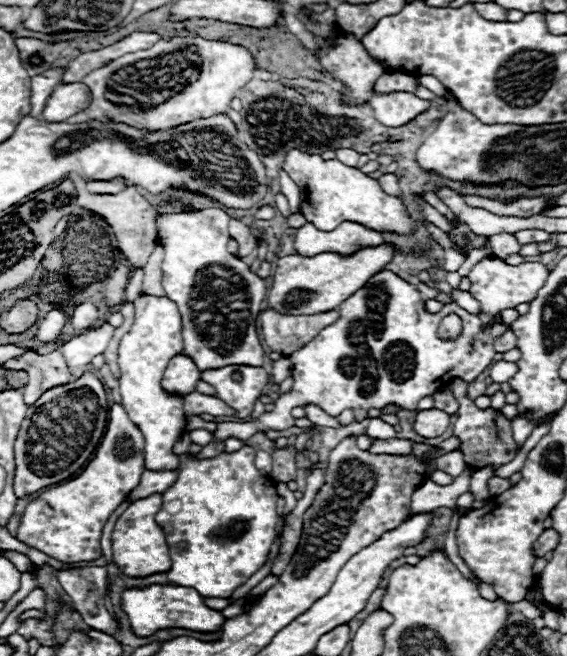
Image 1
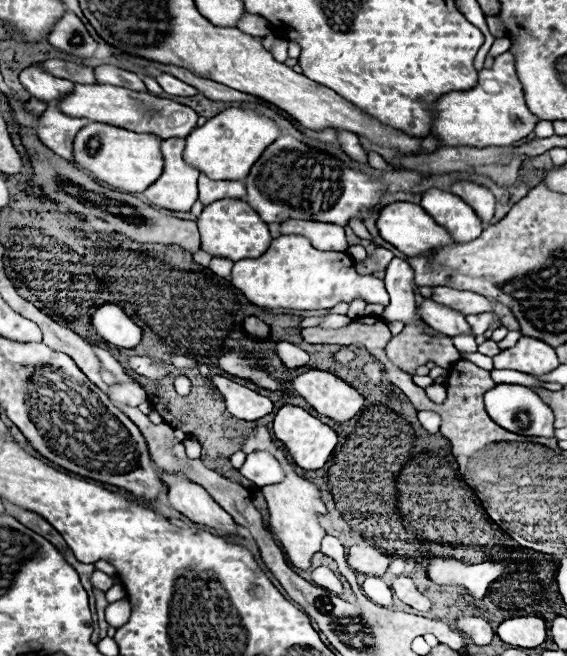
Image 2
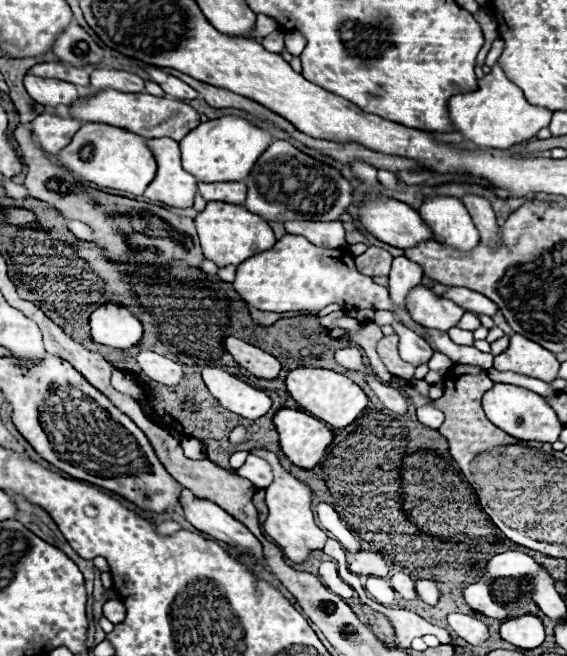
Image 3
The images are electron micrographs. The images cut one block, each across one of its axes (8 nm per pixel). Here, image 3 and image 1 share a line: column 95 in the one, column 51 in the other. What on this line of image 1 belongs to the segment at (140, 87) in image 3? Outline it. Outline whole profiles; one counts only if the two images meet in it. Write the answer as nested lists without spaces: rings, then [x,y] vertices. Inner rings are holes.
[[[52,68],[44,74],[38,74],[32,78],[32,92],[30,92],[30,104],[32,104],[32,112],[30,116],[40,116],[44,106],[46,106],[46,100],[50,98],[52,94],[52,88],[56,88],[60,84],[60,78],[62,78],[62,70],[64,68]]]

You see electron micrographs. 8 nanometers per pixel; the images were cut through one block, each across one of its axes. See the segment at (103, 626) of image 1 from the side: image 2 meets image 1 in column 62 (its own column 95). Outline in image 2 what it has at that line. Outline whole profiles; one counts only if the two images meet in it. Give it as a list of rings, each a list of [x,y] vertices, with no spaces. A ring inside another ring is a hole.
[[[94,570],[94,572],[90,574],[90,584],[92,584],[92,588],[106,592],[106,590],[112,586],[112,578],[110,578],[110,576],[106,576],[104,572]]]

